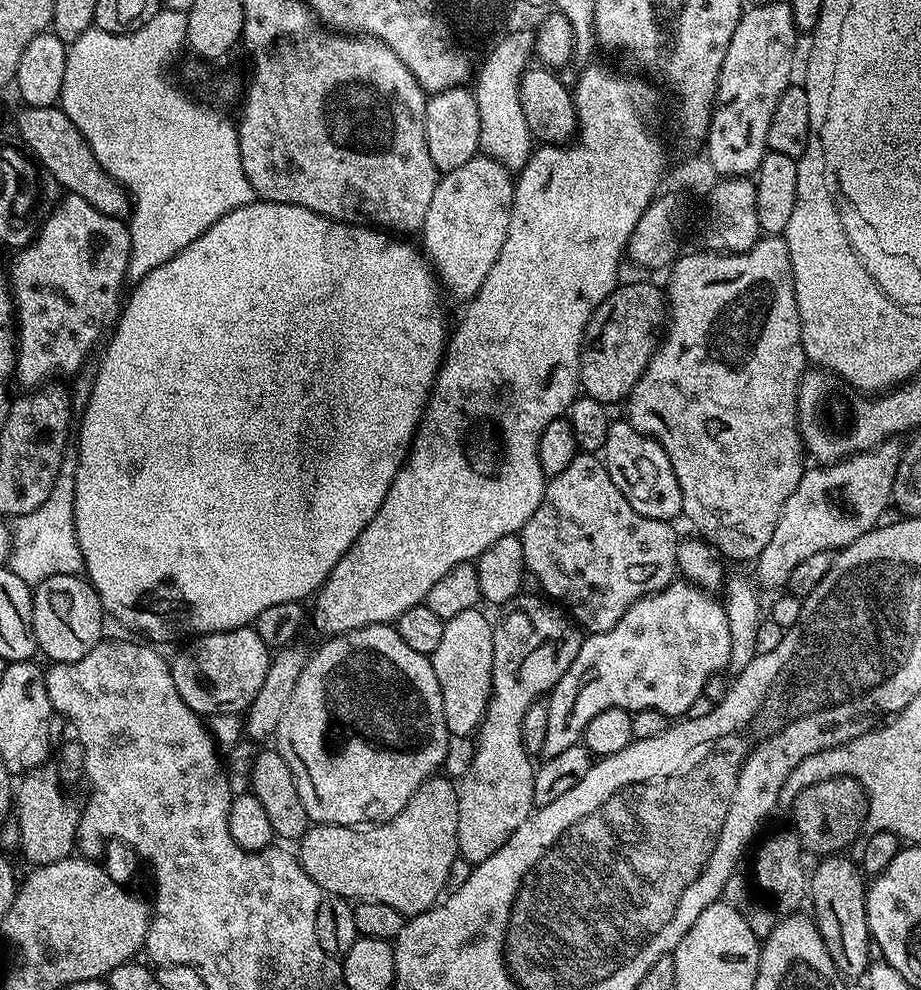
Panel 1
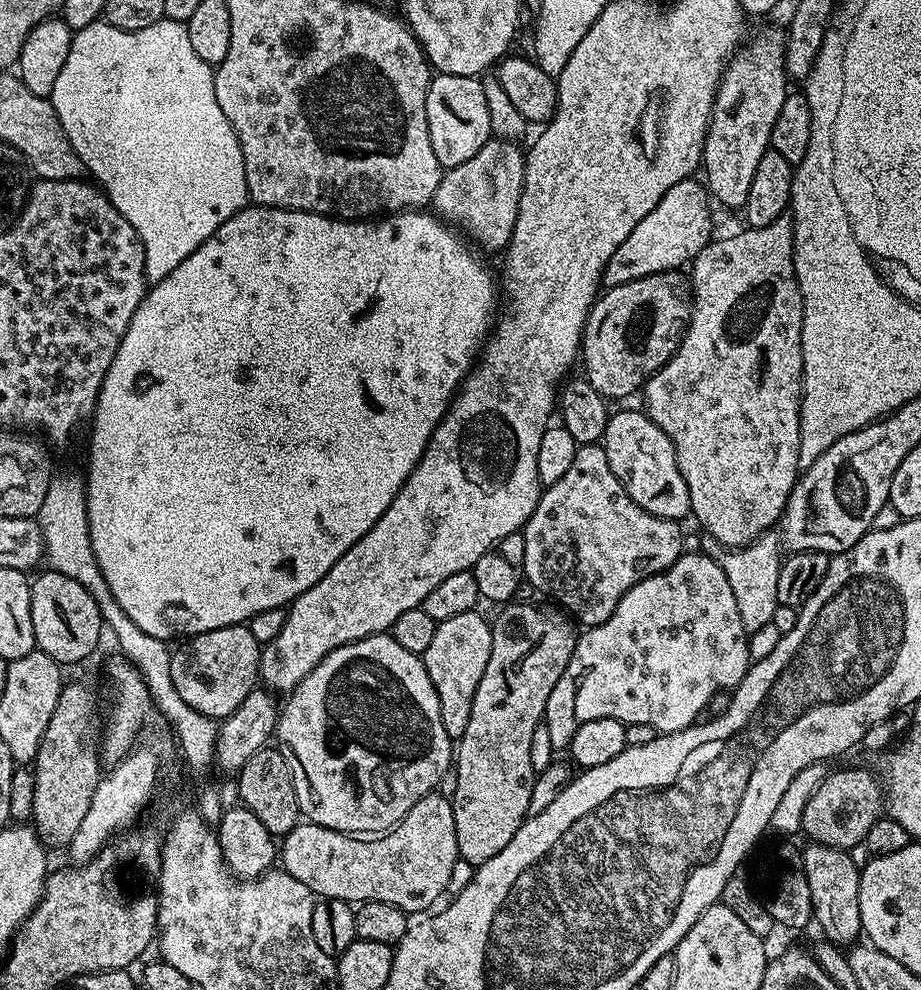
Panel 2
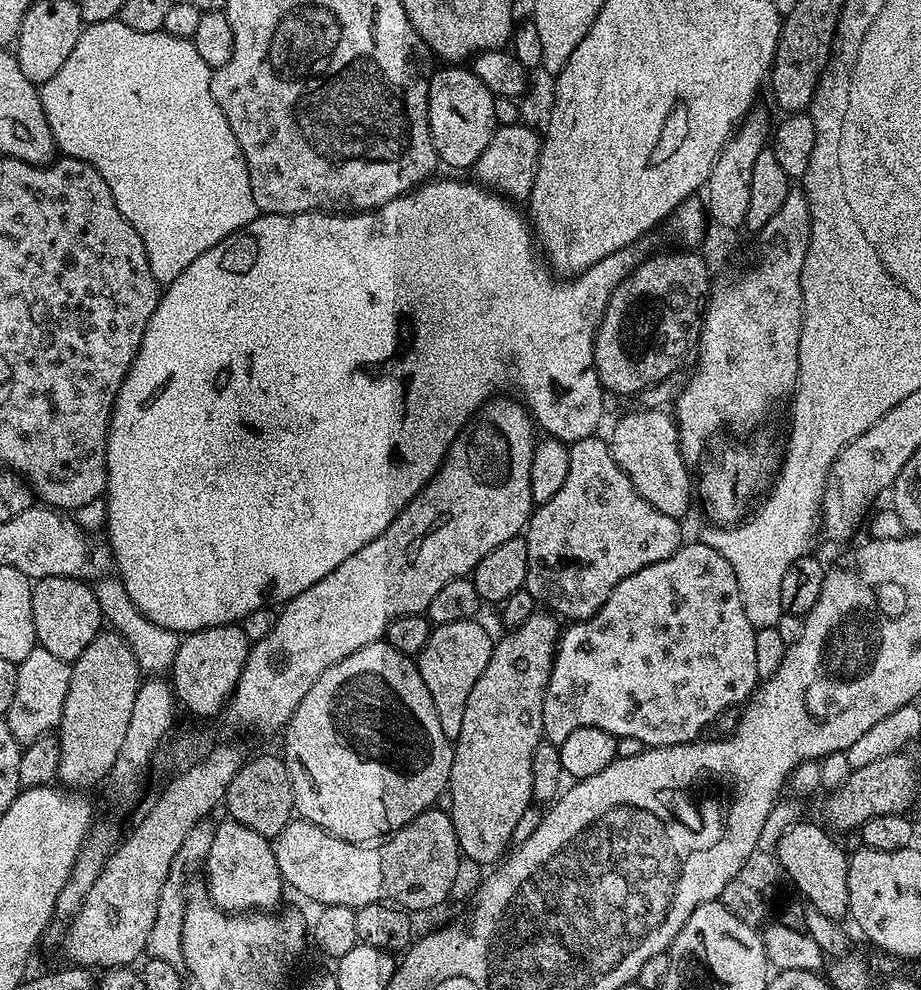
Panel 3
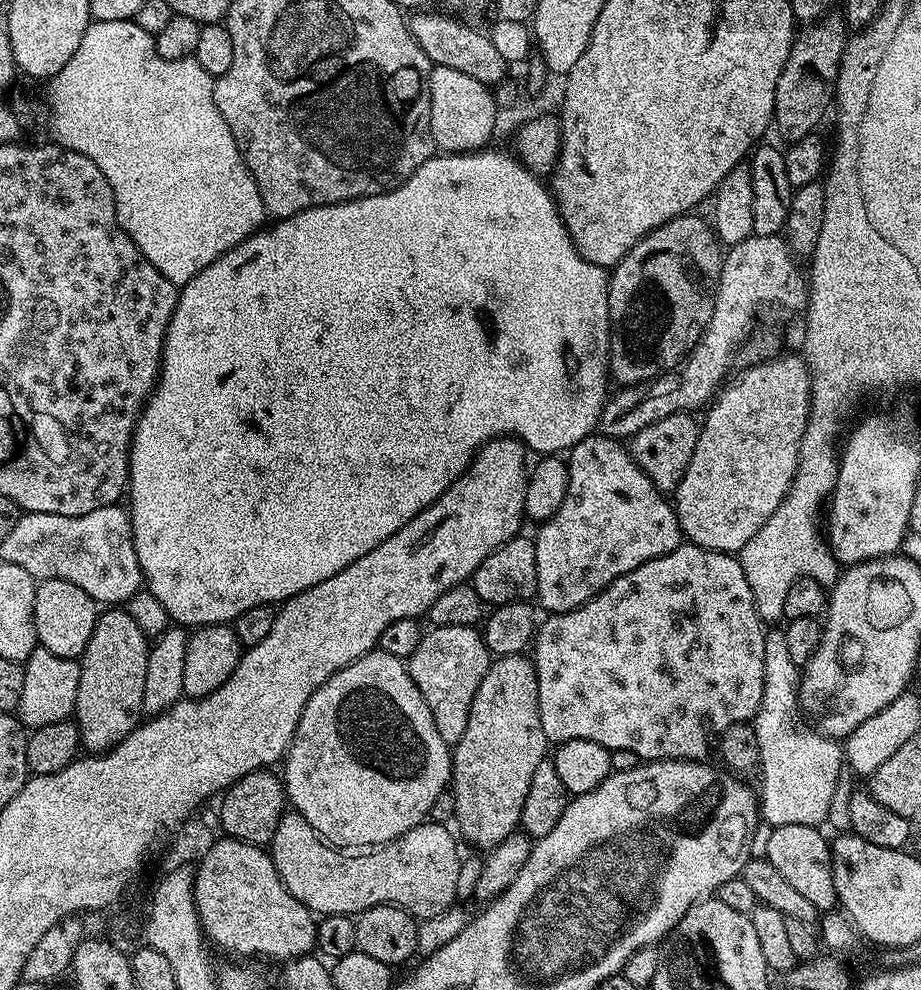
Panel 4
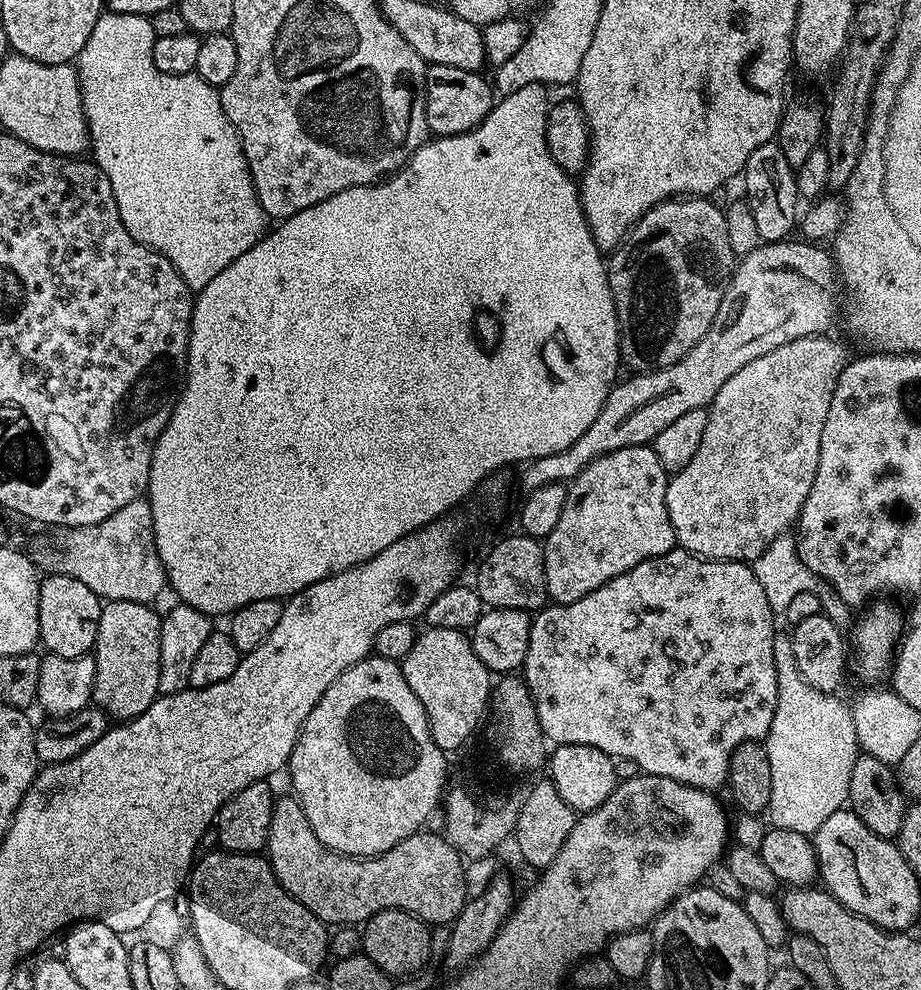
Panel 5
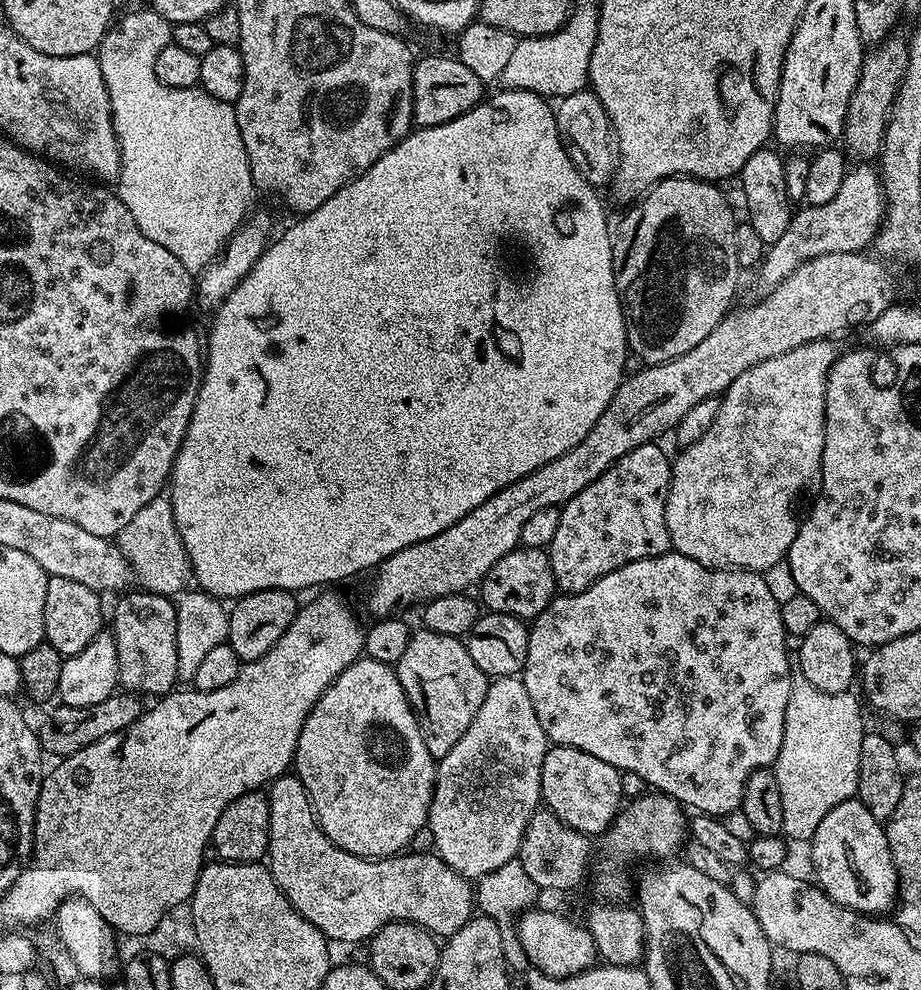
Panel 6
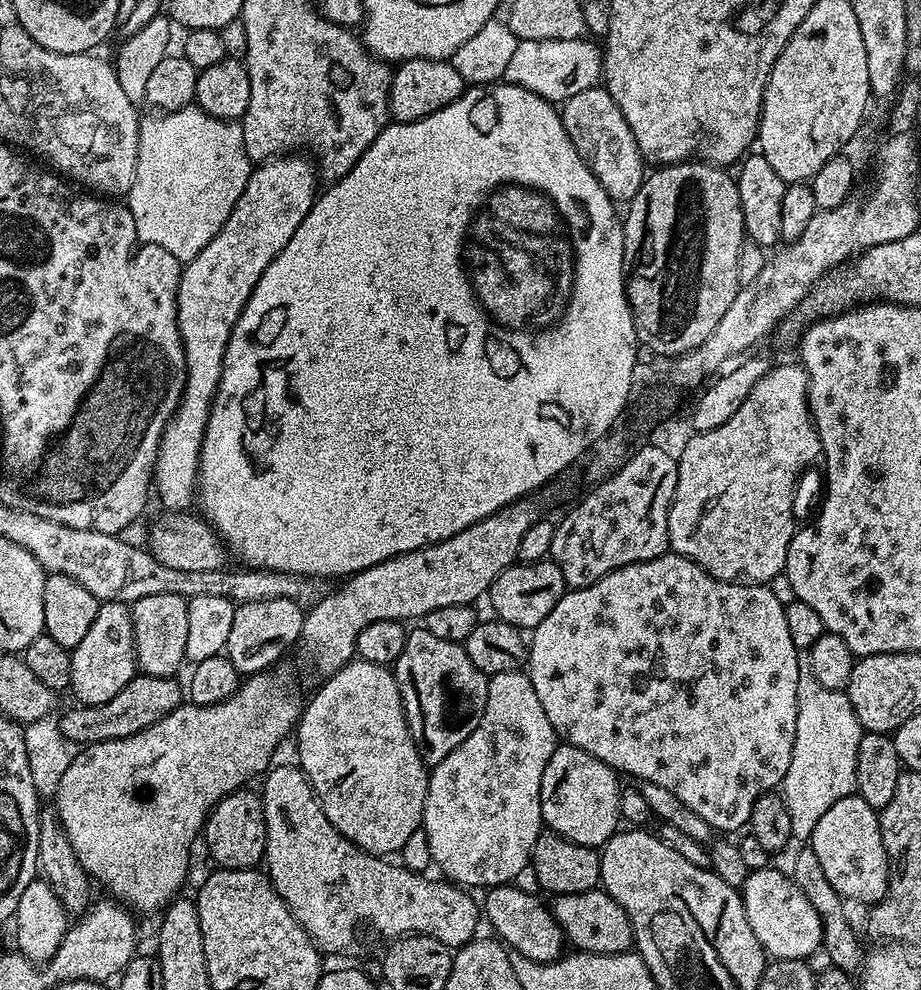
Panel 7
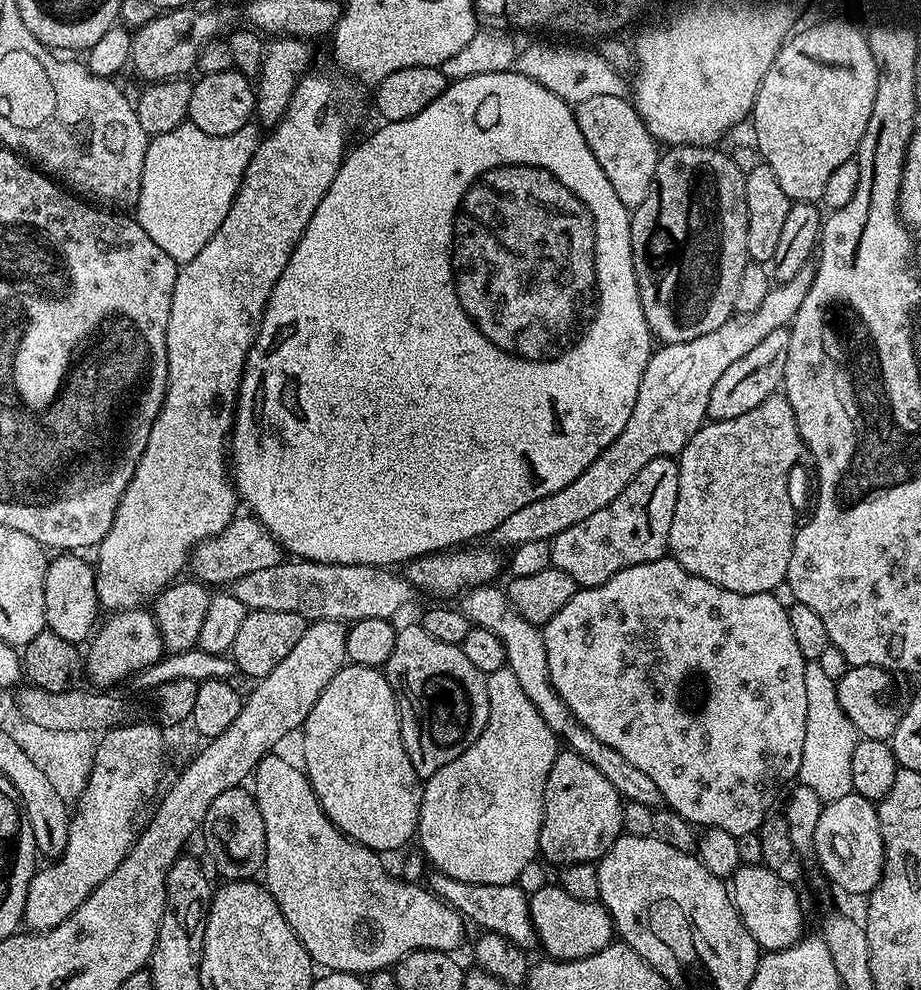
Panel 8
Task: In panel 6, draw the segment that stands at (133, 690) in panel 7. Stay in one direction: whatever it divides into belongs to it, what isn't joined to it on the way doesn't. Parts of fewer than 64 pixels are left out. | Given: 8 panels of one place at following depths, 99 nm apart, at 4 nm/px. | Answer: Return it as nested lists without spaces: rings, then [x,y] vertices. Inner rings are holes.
[[[114,694],[98,706],[86,706],[85,708],[56,706],[56,709],[45,718],[44,725],[39,725],[38,735],[41,748],[49,757],[63,758],[98,742],[102,738],[106,738],[110,734],[127,732],[131,724],[144,715],[146,704],[139,695],[120,695]]]

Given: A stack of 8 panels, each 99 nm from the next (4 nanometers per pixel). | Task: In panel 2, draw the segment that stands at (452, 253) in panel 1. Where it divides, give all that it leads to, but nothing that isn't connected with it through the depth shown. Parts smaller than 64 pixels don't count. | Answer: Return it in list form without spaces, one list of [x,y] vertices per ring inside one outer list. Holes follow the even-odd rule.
[[[488,140],[486,146],[474,154],[474,158],[462,162],[462,166],[447,169],[438,182],[438,190],[432,199],[435,211],[461,233],[469,232],[464,234],[471,237],[481,249],[489,248],[499,253],[507,249],[512,237],[524,185],[526,152],[520,146],[515,140]]]

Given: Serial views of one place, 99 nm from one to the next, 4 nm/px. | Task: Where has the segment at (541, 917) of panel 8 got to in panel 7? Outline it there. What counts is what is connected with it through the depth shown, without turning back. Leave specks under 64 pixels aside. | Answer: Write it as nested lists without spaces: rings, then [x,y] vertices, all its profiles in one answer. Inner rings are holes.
[[[593,890],[582,894],[566,894],[556,896],[553,901],[550,904],[552,917],[564,932],[565,941],[571,947],[572,944],[576,947],[573,949],[593,956],[598,954],[609,956],[629,951],[633,947],[634,937],[630,918],[626,910],[622,910],[622,906],[618,906],[618,902],[614,902],[614,898],[610,898],[607,892]]]

